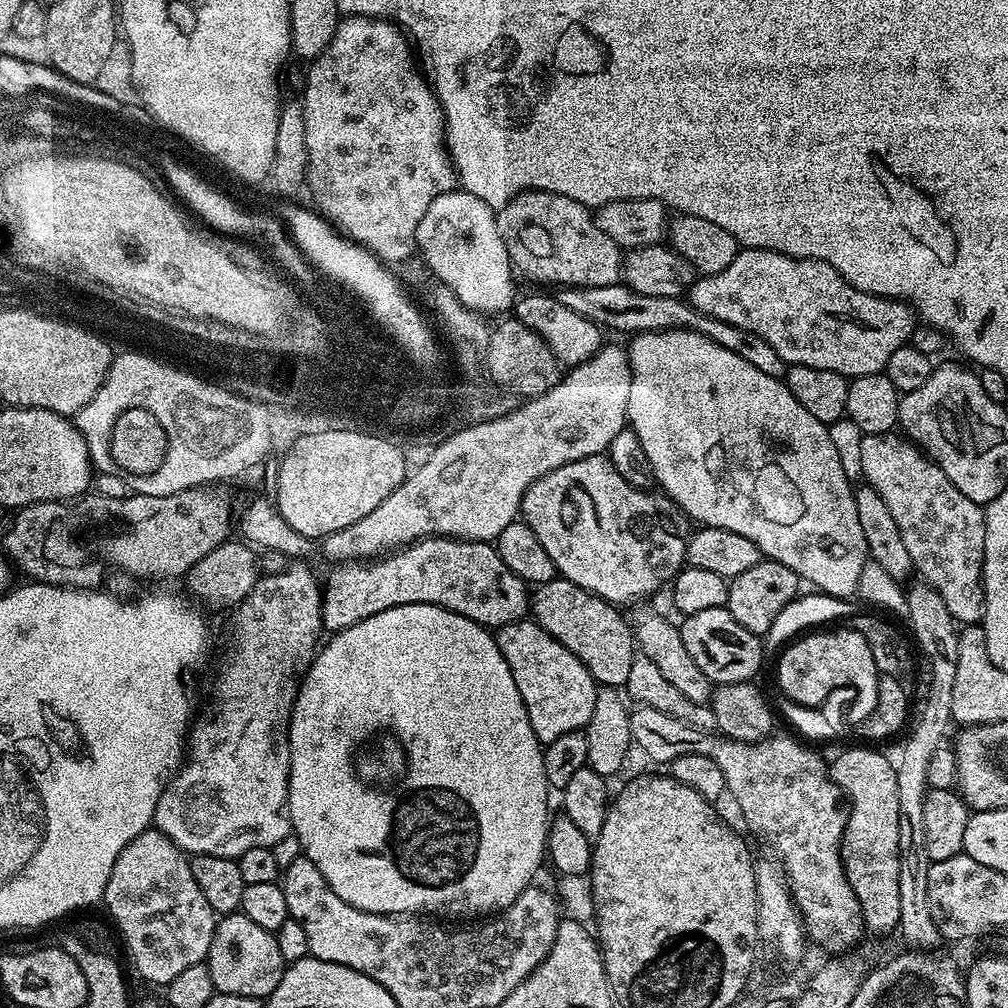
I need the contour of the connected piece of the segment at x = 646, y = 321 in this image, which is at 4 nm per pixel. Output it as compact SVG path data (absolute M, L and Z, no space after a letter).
M623 282L597 288L561 287L555 293L555 297L558 302L562 302L562 306L574 310L574 314L582 314L582 318L594 321L604 330L613 328L616 332L635 334L665 332L671 328L689 328L691 332L700 332L718 346L726 346L734 354L746 358L746 362L750 362L750 366L754 366L757 370L762 370L762 374L783 377L786 372L783 358L778 354L778 350L774 350L774 346L770 346L770 342L738 326L730 326L721 320L703 316L680 298L650 298L650 294L638 294Z

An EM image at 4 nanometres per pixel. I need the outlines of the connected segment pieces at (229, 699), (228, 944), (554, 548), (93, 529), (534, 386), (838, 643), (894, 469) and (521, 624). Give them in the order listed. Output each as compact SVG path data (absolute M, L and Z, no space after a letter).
M304 562L289 563L282 573L261 575L256 585L250 590L250 594L234 609L236 617L232 620L232 633L228 636L228 645L220 656L220 665L216 668L216 677L212 680L212 697L204 708L204 713L197 715L191 721L186 737L186 759L180 766L180 771L168 781L164 787L164 793L156 807L156 819L154 827L160 832L165 832L174 843L185 853L192 856L210 854L218 858L235 860L246 850L254 846L273 849L276 844L287 836L293 835L292 819L288 813L288 723L292 719L292 703L296 701L296 689L298 687L298 673L313 659L318 645L321 643L320 632L324 628L322 622L322 584Z
M224 914L217 919L206 961L217 992L250 994L266 998L282 982L285 962L275 935L250 922L243 914Z
M607 455L587 456L539 476L526 490L520 510L524 523L538 534L538 542L546 546L546 554L550 554L557 573L563 579L617 606L644 600L659 588L667 589L680 569L685 567L689 521L670 497L656 490L635 488L626 482L626 478L614 470Z
M201 486L198 488L187 488L178 494L170 494L169 496L141 496L139 494L127 494L128 496L92 496L93 494L85 494L74 500L47 500L37 504L27 504L26 507L19 509L13 515L16 517L9 522L8 529L4 532L4 548L2 548L2 552L17 569L20 567L28 575L25 577L42 584L63 584L66 588L95 589L99 585L96 583L104 576L104 567L112 563L116 563L120 567L119 571L121 573L133 578L145 576L148 580L160 580L163 576L183 577L198 562L202 562L202 558L206 558L206 554L210 554L210 550L214 550L219 544L229 539L231 532L228 531L231 528L233 531L234 512L232 516L232 500L228 497L228 492L224 488L227 487Z
M515 318L495 325L489 338L486 366L495 371L499 381L510 383L516 388L522 398L541 396L544 392L549 392L562 378L562 365L550 346L546 346L544 339L534 330L530 330L530 326Z
M840 626L833 627L833 632L812 630L793 639L779 653L781 656L780 665L776 668L776 680L785 697L812 708L822 704L829 686L845 684L847 688L854 690L856 710L853 713L855 723L860 724L867 721L870 710L874 710L874 702L878 702L878 682L881 675L876 671L874 654L870 654L866 638L862 638L862 634L858 634L851 626L838 627Z
M883 432L862 438L861 458L858 461L860 472L864 475L863 483L873 488L886 502L894 522L898 522L898 530L902 534L902 542L906 542L906 550L910 550L913 569L919 579L925 580L946 602L946 610L950 610L953 620L961 625L980 624L984 614L984 547L986 546L986 522L984 508L970 502L944 471L933 464L915 444L903 435Z
M528 618L497 628L494 635L506 658L506 666L510 666L510 674L514 674L526 714L530 714L530 726L534 726L534 734L541 745L562 738L562 734L587 729L590 714L594 714L598 685L580 659Z

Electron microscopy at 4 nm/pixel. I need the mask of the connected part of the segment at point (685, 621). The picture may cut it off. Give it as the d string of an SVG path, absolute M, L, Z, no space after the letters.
M727 606L714 610L698 610L698 614L683 617L678 627L682 642L686 642L686 650L690 650L690 658L694 658L694 662L698 662L703 672L708 673L720 684L747 684L757 679L755 676L759 674L760 667L764 664L764 656L766 656L765 645L761 637L746 630L746 626L738 626L738 622L734 622L734 614L730 614Z

